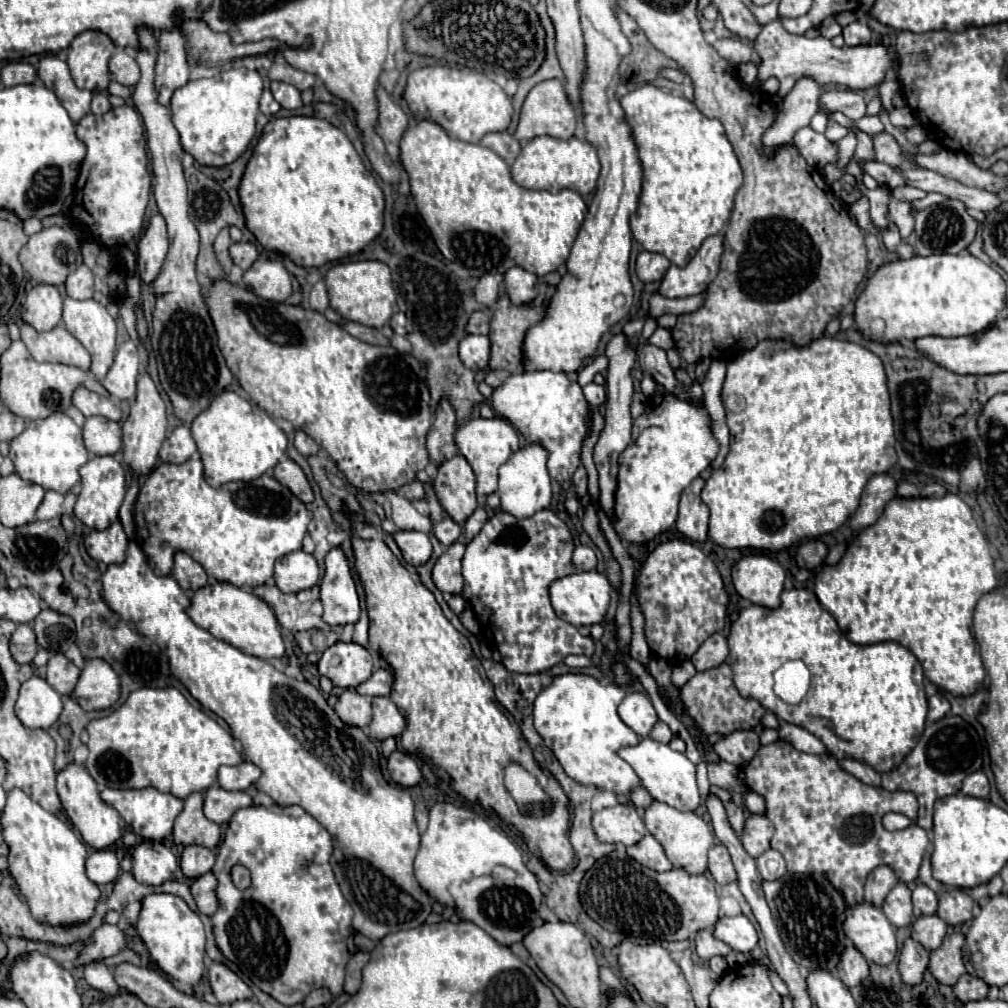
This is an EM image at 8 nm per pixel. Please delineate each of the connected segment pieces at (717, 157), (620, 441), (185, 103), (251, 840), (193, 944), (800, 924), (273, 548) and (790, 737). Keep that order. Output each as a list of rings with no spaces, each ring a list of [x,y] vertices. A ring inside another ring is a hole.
[[[641,85],[623,95],[619,103],[625,111],[625,121],[631,127],[631,135],[637,145],[639,161],[643,167],[643,183],[637,211],[629,217],[631,233],[643,245],[645,251],[665,255],[677,267],[685,267],[689,259],[697,253],[701,243],[709,235],[721,233],[721,229],[731,217],[735,193],[743,183],[743,173],[737,155],[725,135],[721,121],[705,117],[695,107],[695,103],[685,97],[673,95],[655,85]]]
[[[623,335],[611,337],[607,345],[607,357],[609,357],[609,369],[607,369],[607,405],[605,405],[605,427],[595,443],[593,449],[593,461],[599,471],[599,503],[601,509],[609,519],[615,517],[615,489],[617,489],[617,471],[619,471],[619,455],[627,449],[631,443],[631,395],[633,395],[633,383],[631,383],[631,367],[635,363],[635,351],[631,349],[629,341]]]
[[[235,65],[215,77],[189,81],[171,97],[171,117],[181,135],[181,145],[197,163],[223,167],[243,155],[255,135],[255,119],[259,113],[259,97],[263,79],[257,71]]]
[[[277,803],[269,807],[251,805],[239,809],[217,849],[213,873],[219,881],[219,909],[211,917],[217,947],[229,961],[239,965],[243,975],[247,975],[261,991],[287,1007],[303,1003],[303,999],[319,987],[327,987],[333,995],[339,995],[343,991],[345,965],[357,951],[353,943],[355,929],[351,925],[353,909],[341,895],[331,871],[331,853],[333,841],[323,825],[299,805],[281,807]],[[235,863],[241,863],[251,871],[253,881],[245,891],[239,891],[231,881],[231,867]]]
[[[153,893],[145,897],[137,923],[137,933],[143,939],[155,965],[173,981],[197,985],[205,971],[205,931],[199,915],[187,907],[177,895]]]
[[[785,873],[777,881],[763,881],[763,893],[769,903],[773,921],[781,933],[787,953],[807,971],[823,969],[835,971],[837,961],[847,945],[843,931],[847,903],[839,889],[835,889],[825,875],[793,875]]]
[[[199,453],[189,457],[189,461],[181,465],[173,465],[173,463],[157,465],[145,477],[135,505],[137,543],[145,551],[153,573],[171,575],[173,557],[177,551],[183,551],[191,555],[197,563],[201,563],[209,577],[215,577],[217,581],[225,581],[237,587],[243,585],[257,587],[263,585],[269,577],[273,577],[273,563],[279,557],[301,549],[301,541],[303,535],[307,533],[309,521],[311,521],[311,513],[307,511],[307,507],[301,501],[297,501],[289,493],[289,489],[285,489],[271,475],[261,475],[249,483],[233,481],[233,483],[225,483],[219,489],[213,489],[203,479],[203,465]]]
[[[783,721],[781,727],[779,727],[779,737],[781,737],[783,741],[789,741],[797,751],[817,753],[817,755],[827,753],[825,745],[823,745],[815,735],[811,735],[809,731],[805,731],[805,729],[797,727],[797,725],[791,725],[791,723],[785,723],[785,721]]]

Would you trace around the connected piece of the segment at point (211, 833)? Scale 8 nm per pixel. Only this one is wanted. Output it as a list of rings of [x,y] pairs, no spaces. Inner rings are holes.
[[[191,793],[185,799],[185,809],[179,813],[173,827],[177,845],[203,845],[215,849],[221,841],[221,827],[203,815],[203,793]]]

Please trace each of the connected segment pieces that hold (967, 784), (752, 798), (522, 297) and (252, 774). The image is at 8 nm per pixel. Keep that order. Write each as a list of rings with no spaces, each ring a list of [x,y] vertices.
[[[981,771],[971,773],[969,777],[965,777],[963,787],[961,787],[961,793],[971,795],[971,797],[987,799],[987,797],[989,797],[989,779],[987,779],[985,773],[981,773]]]
[[[753,791],[745,793],[745,807],[749,809],[749,813],[757,813],[763,815],[765,813],[765,799]]]
[[[511,267],[505,273],[505,289],[507,289],[511,303],[515,305],[533,301],[537,297],[537,283],[539,279],[521,267]]]
[[[243,761],[233,767],[219,767],[219,785],[227,791],[245,791],[249,789],[261,775],[261,769],[251,761]]]

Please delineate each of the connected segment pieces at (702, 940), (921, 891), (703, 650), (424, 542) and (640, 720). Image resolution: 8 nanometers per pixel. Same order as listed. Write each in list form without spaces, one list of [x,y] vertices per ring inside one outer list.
[[[703,929],[703,931],[699,931],[699,933],[695,935],[695,951],[697,951],[697,955],[699,955],[701,959],[707,961],[707,959],[711,959],[711,957],[715,957],[715,955],[723,955],[723,957],[725,957],[725,955],[731,951],[731,947],[725,945],[723,941],[715,939],[709,929]]]
[[[917,885],[913,889],[913,915],[935,915],[937,911],[937,895],[927,885]]]
[[[713,633],[701,643],[697,653],[691,657],[691,663],[695,665],[697,671],[707,671],[725,663],[727,655],[729,655],[727,639],[721,633]]]
[[[397,531],[395,541],[397,541],[397,545],[403,553],[403,559],[413,567],[419,567],[419,565],[423,565],[431,559],[433,547],[431,547],[431,541],[429,541],[427,533]]]
[[[637,691],[625,695],[623,703],[619,705],[619,717],[627,727],[631,727],[641,737],[649,737],[649,731],[659,721],[649,697]]]

